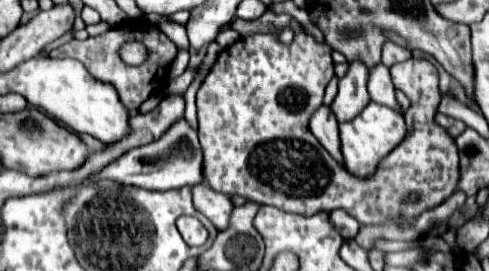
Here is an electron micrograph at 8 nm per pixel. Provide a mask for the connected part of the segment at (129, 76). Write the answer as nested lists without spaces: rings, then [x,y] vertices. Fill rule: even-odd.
[[[137,18],[137,20],[127,20],[115,28],[111,28],[109,32],[105,34],[99,34],[99,36],[93,36],[93,38],[87,38],[87,40],[71,40],[59,48],[55,48],[49,56],[53,58],[75,58],[79,60],[89,72],[93,78],[101,80],[101,82],[109,82],[117,88],[119,92],[119,98],[121,102],[125,102],[125,106],[129,110],[139,110],[139,106],[151,96],[155,94],[163,82],[165,82],[165,76],[169,72],[169,66],[173,64],[175,56],[177,56],[177,48],[175,44],[159,30],[159,26],[147,22],[145,18]],[[125,42],[141,42],[145,48],[147,48],[147,60],[141,64],[141,66],[129,66],[121,60],[119,56],[119,50]]]

